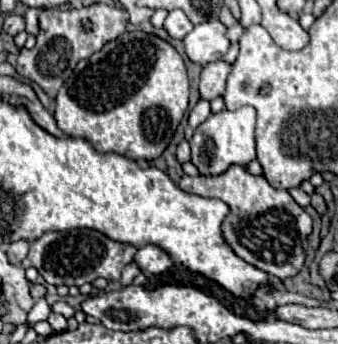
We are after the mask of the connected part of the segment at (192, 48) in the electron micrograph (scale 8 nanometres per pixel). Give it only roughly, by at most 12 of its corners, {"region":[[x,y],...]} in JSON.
{"region":[[218,20],[194,26],[184,36],[194,64],[220,60],[230,48]]}

